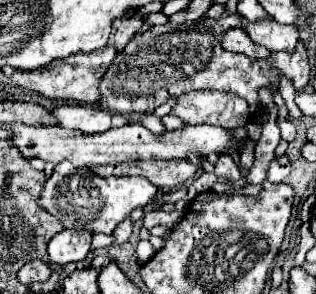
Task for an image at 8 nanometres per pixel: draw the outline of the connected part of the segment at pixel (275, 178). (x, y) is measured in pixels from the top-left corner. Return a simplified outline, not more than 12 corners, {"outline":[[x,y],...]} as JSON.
{"outline":[[275,158],[269,168],[269,182],[283,182],[291,172],[291,164]]}

